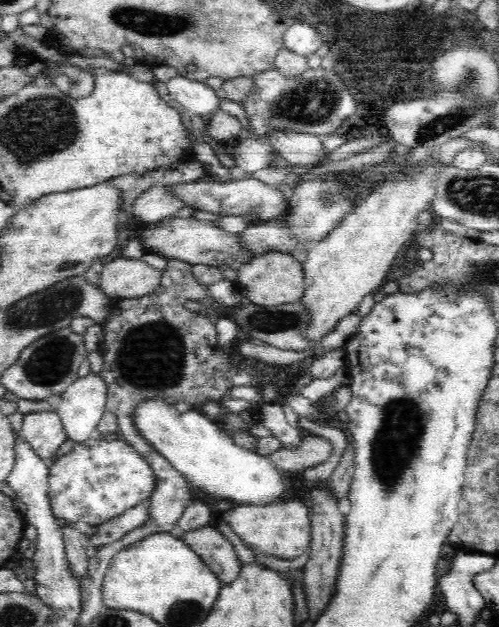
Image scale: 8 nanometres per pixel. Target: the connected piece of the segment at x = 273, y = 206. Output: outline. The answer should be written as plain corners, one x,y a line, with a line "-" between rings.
253,177
232,180
232,182
220,182
210,178
182,182
174,186
173,196
177,196
185,203
185,206
196,208
197,211
216,212
221,217
243,216
252,220
253,223
276,221
288,214
288,200
282,196
282,192

